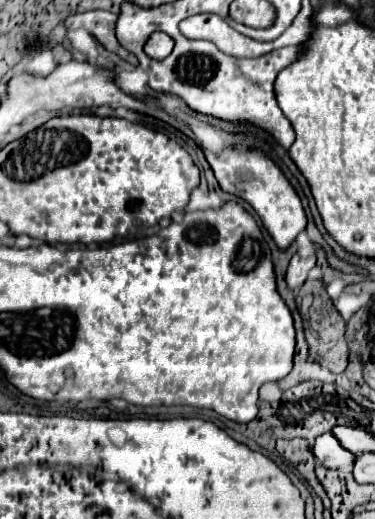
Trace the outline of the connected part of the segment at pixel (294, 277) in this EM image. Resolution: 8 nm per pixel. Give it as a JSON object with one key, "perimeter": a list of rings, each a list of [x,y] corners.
{"perimeter":[[[294,255],[294,257],[290,259],[288,269],[286,269],[288,289],[290,289],[290,291],[298,289],[298,287],[308,279],[308,273],[310,273],[310,269],[312,269],[314,265],[316,265],[316,257],[314,257],[314,255],[312,255],[312,257],[306,257],[306,259]]]}

